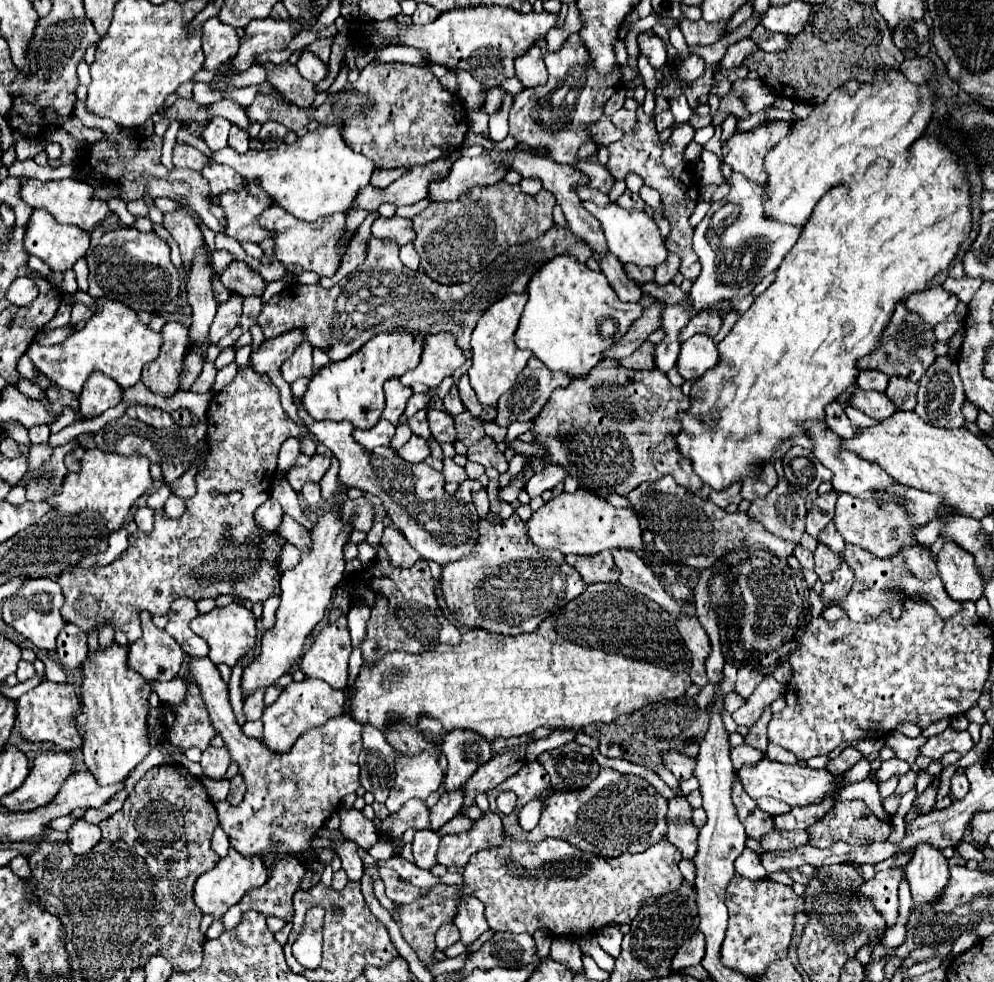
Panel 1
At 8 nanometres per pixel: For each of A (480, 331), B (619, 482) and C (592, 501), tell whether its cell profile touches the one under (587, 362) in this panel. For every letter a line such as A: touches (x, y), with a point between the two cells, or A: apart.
A: touches (517, 328)
B: touches (589, 372)
C: apart

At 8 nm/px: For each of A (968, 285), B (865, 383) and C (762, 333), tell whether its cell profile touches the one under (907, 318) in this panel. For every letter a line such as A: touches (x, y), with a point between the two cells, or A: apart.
A: apart
B: touches (875, 370)
C: touches (881, 335)

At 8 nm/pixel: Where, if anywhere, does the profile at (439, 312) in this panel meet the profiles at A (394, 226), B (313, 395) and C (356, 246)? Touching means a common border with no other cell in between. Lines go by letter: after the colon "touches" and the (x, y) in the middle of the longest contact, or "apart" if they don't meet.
A: touches (389, 239)
B: touches (376, 335)
C: touches (352, 271)

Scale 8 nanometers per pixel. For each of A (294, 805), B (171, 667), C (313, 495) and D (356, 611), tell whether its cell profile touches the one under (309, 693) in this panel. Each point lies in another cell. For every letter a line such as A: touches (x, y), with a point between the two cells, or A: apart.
A: touches (299, 737)
B: apart
C: apart
D: apart

